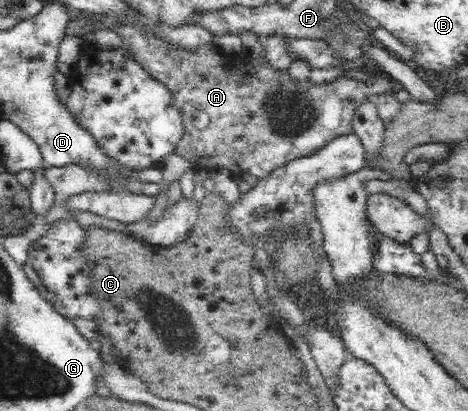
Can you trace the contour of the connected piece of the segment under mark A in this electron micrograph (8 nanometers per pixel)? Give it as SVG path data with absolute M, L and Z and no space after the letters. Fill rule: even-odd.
M144 24L126 25L122 29L116 29L116 32L122 36L123 45L136 56L144 69L168 90L170 106L180 111L184 133L172 152L187 159L194 171L226 169L234 177L242 171L248 171L257 178L266 177L272 169L284 165L286 161L309 156L340 137L352 136L352 117L356 105L368 97L393 93L398 84L387 74L371 75L368 79L356 79L345 74L320 83L312 81L310 76L296 78L290 72L290 67L276 68L265 54L253 59L250 49L230 55L224 53L212 40L190 46L162 36L160 32Z

